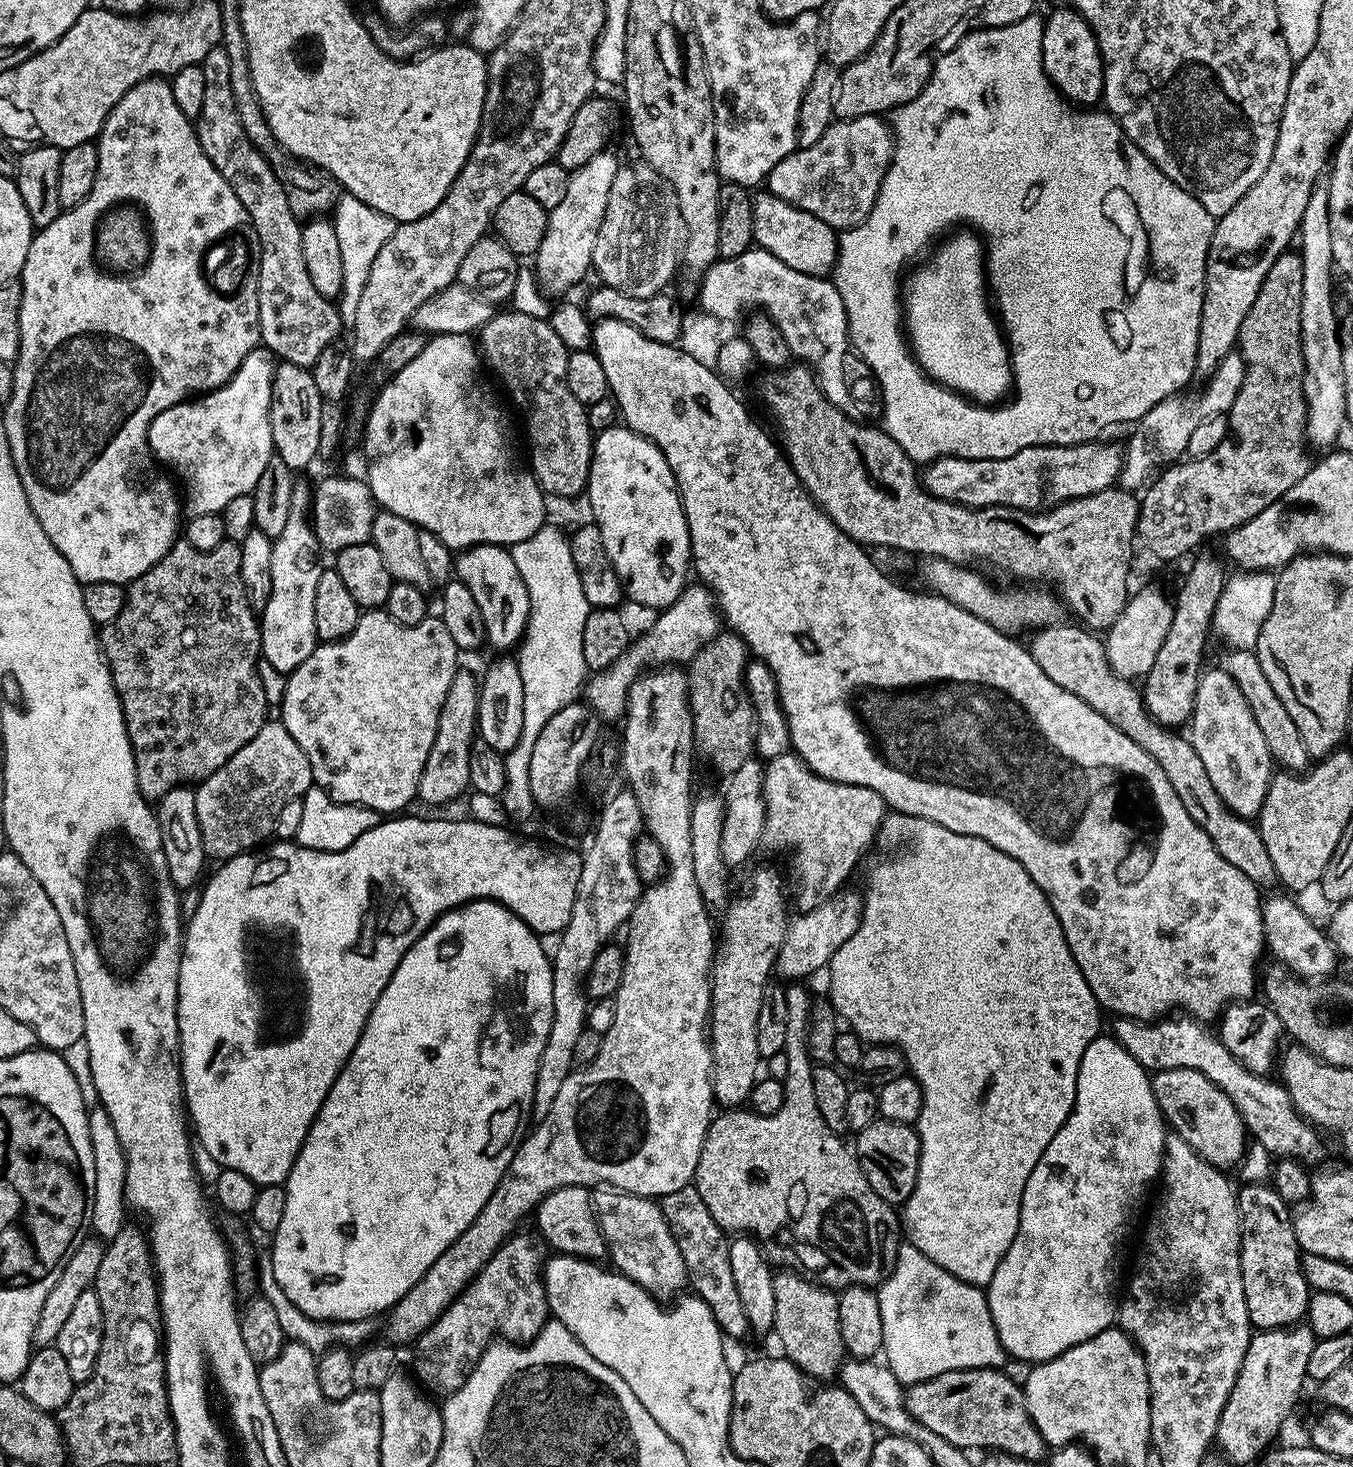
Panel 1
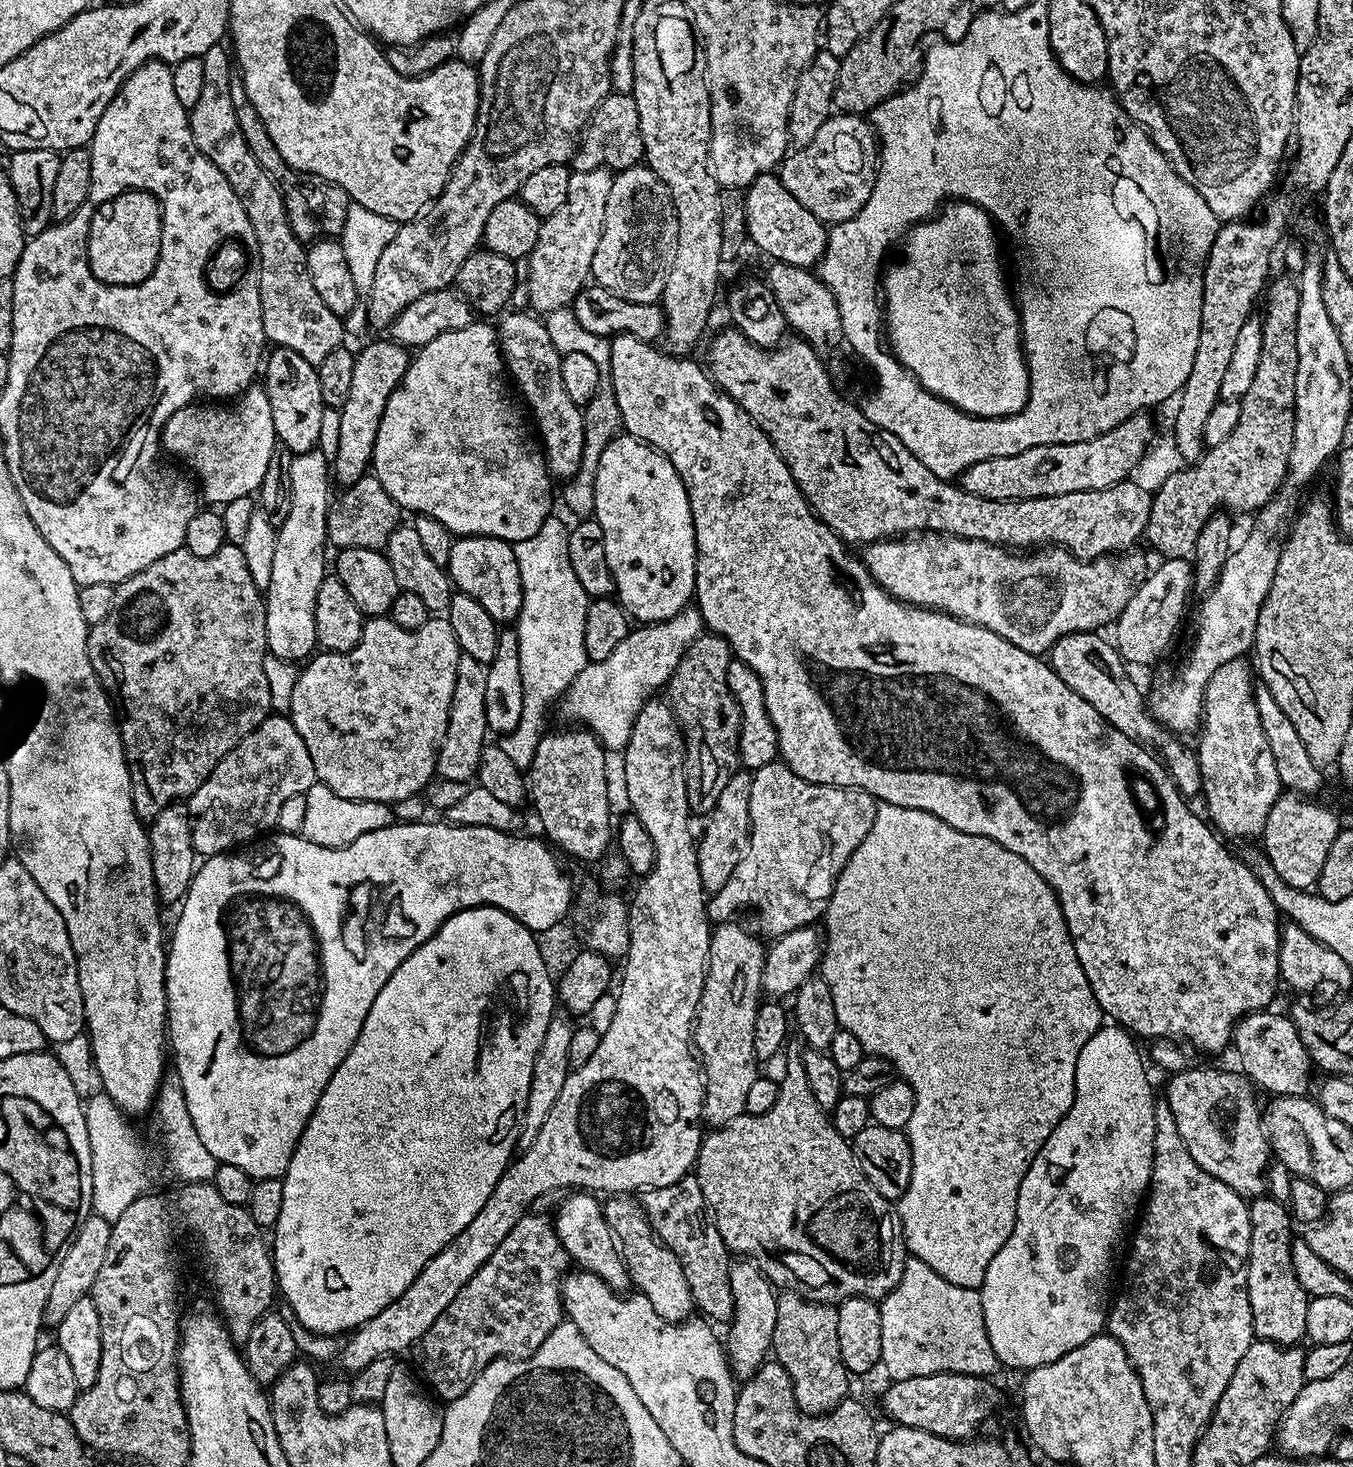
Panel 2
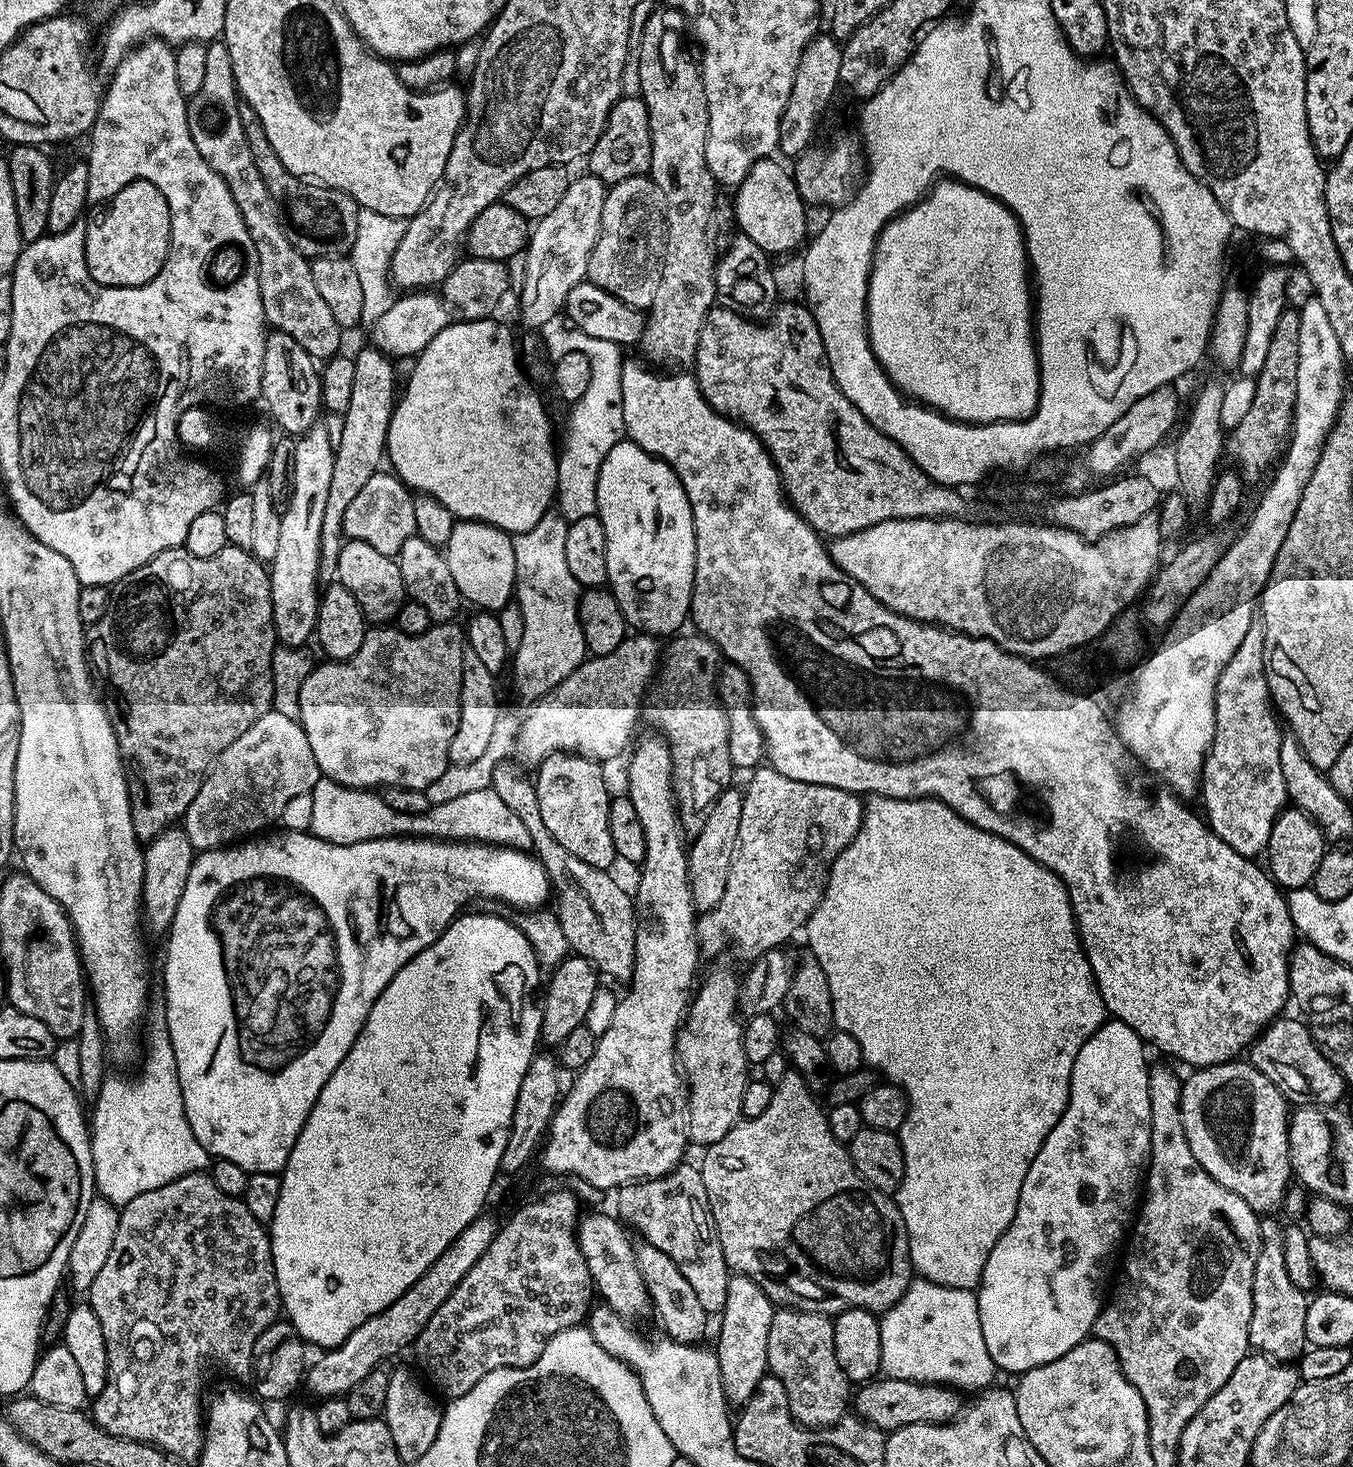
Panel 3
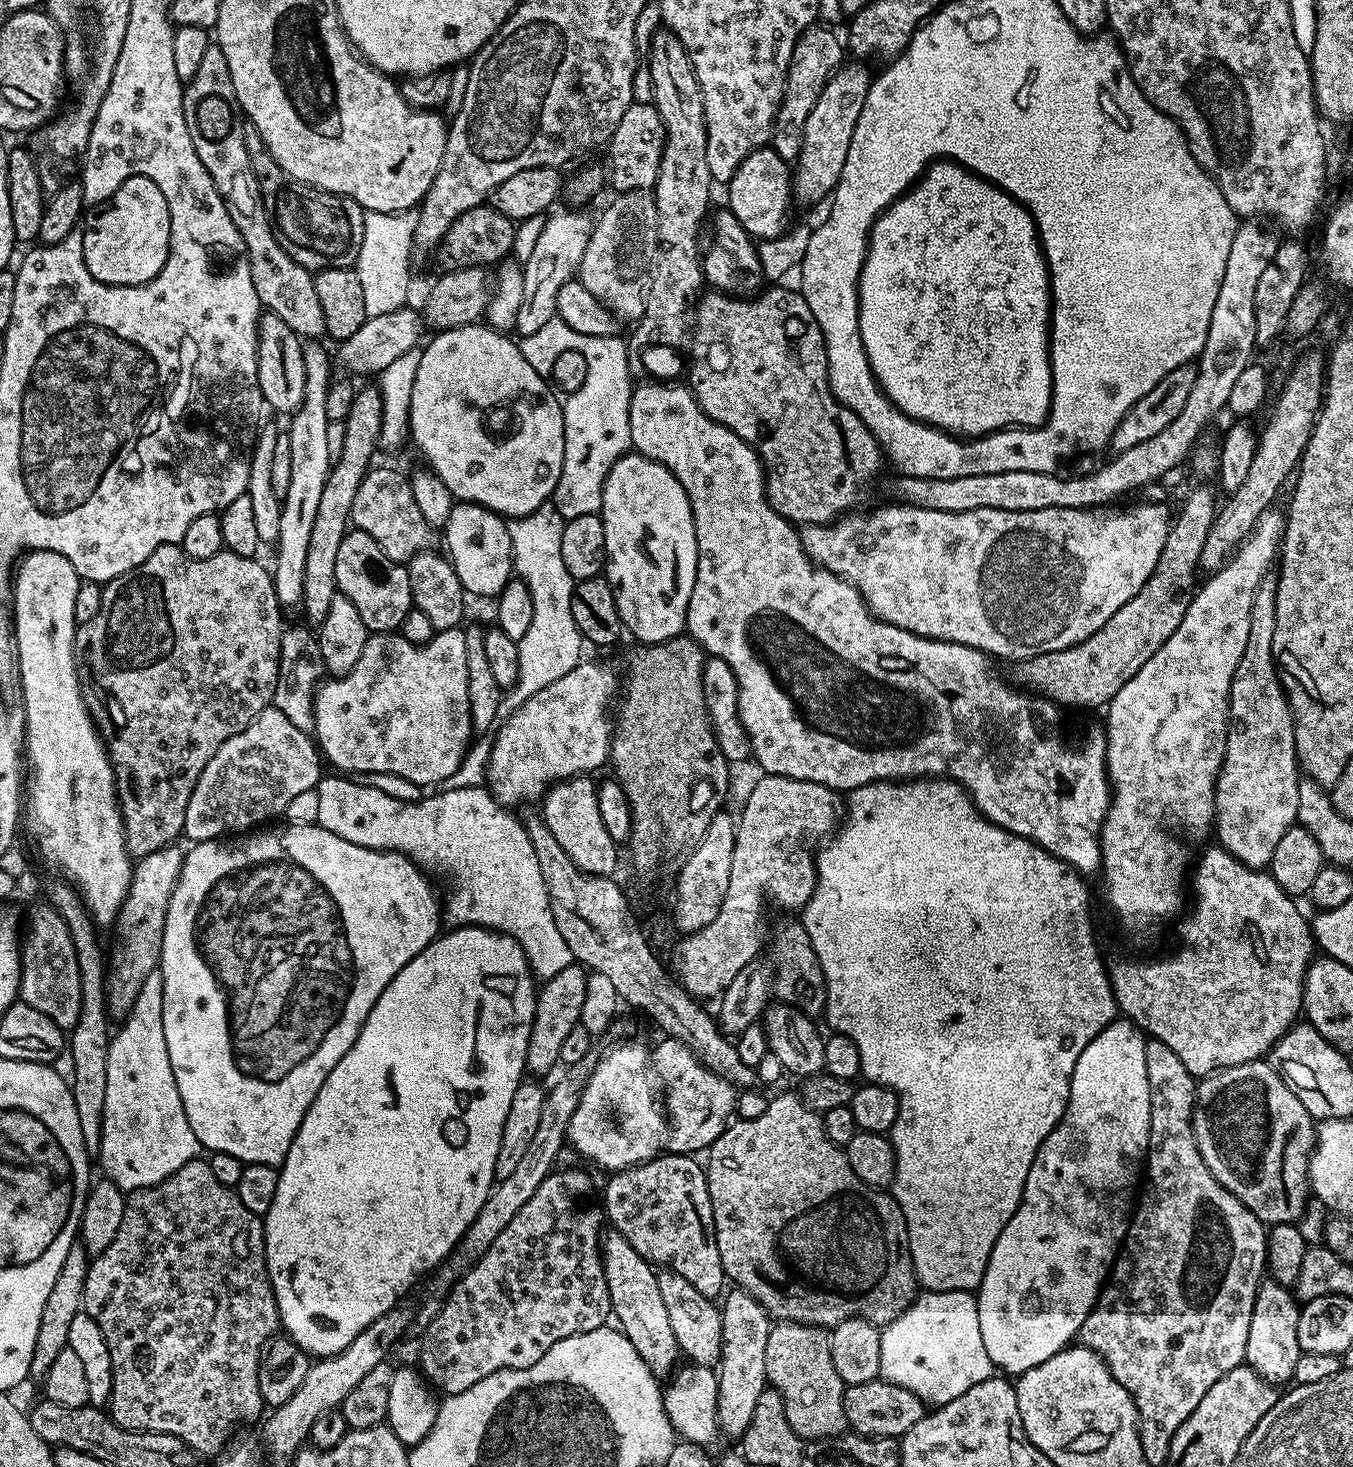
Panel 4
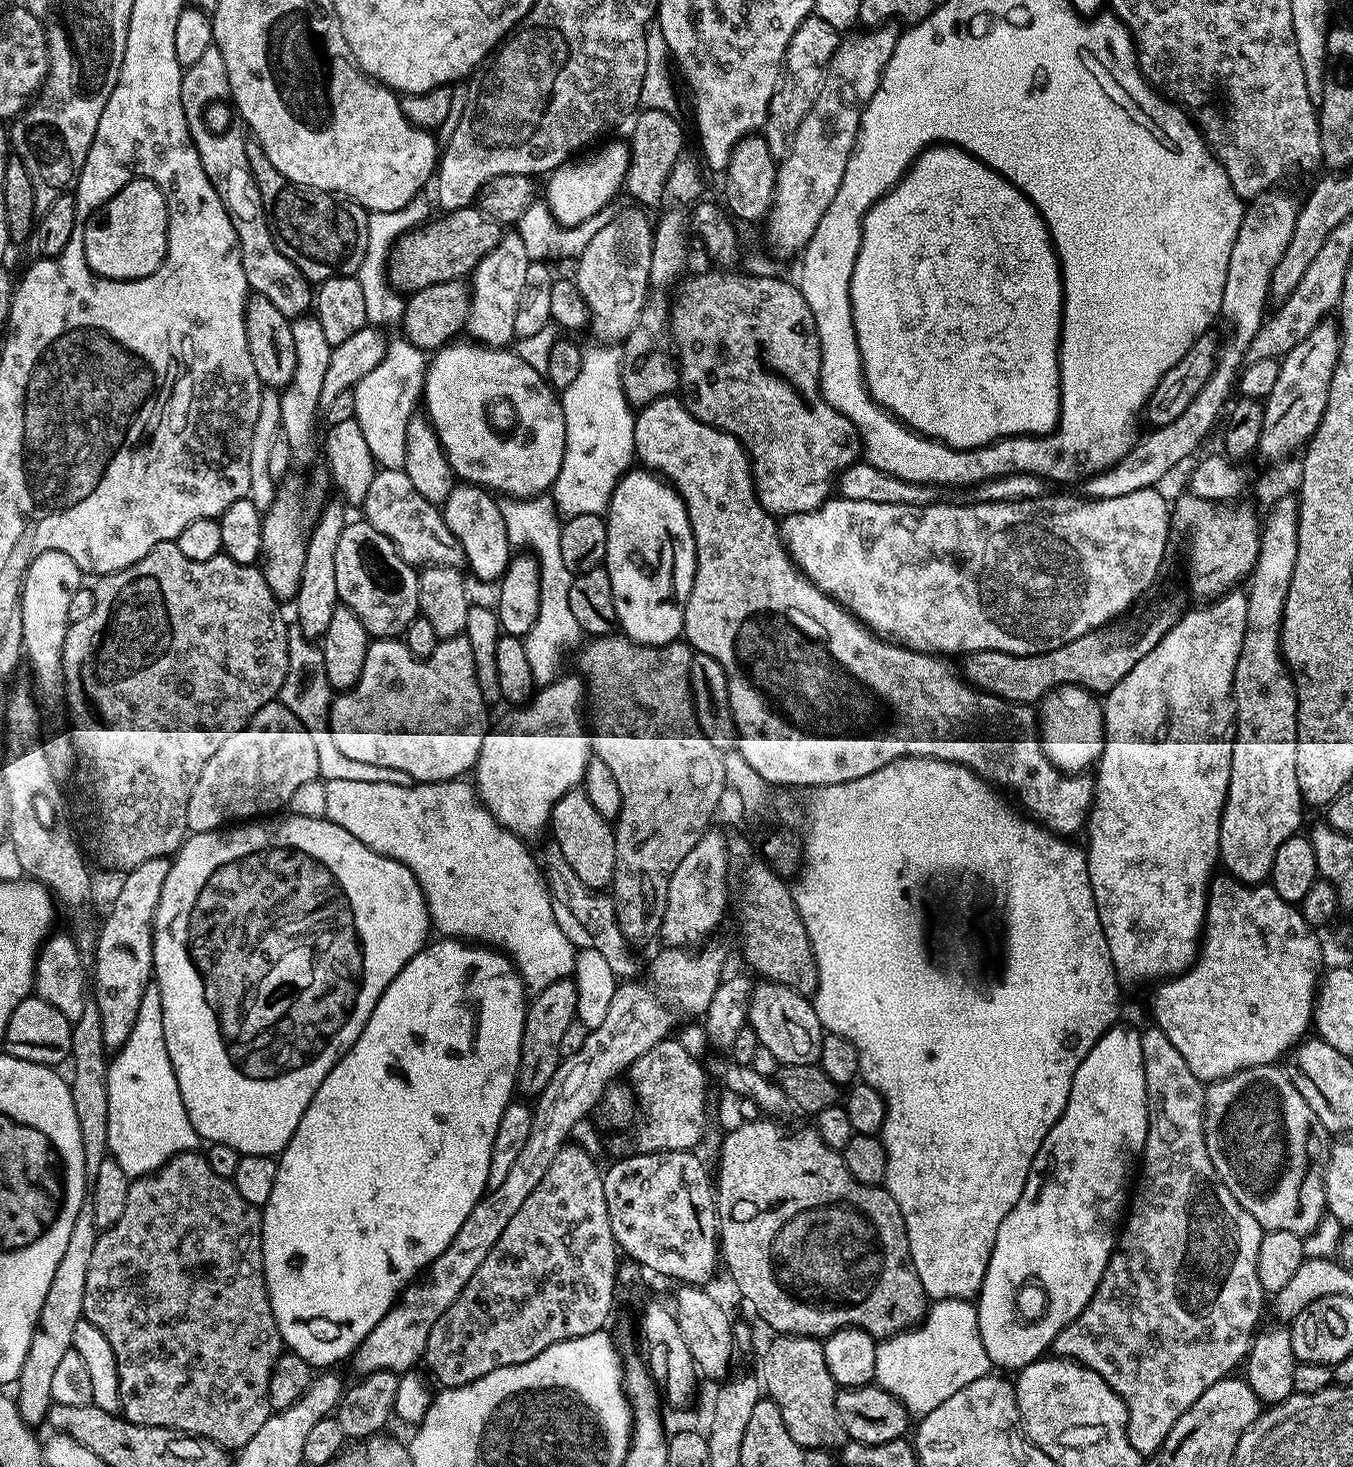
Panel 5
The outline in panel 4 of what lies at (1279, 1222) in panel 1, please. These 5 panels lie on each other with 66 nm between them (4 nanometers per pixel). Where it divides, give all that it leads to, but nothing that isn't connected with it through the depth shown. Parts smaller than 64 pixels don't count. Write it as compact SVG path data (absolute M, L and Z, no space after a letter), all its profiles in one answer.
M1271 1278L1265 1279L1256 1290L1254 1310L1250 1314L1250 1334L1246 1334L1244 1364L1254 1369L1266 1382L1284 1386L1292 1380L1301 1353L1298 1342L1300 1309L1295 1295Z

